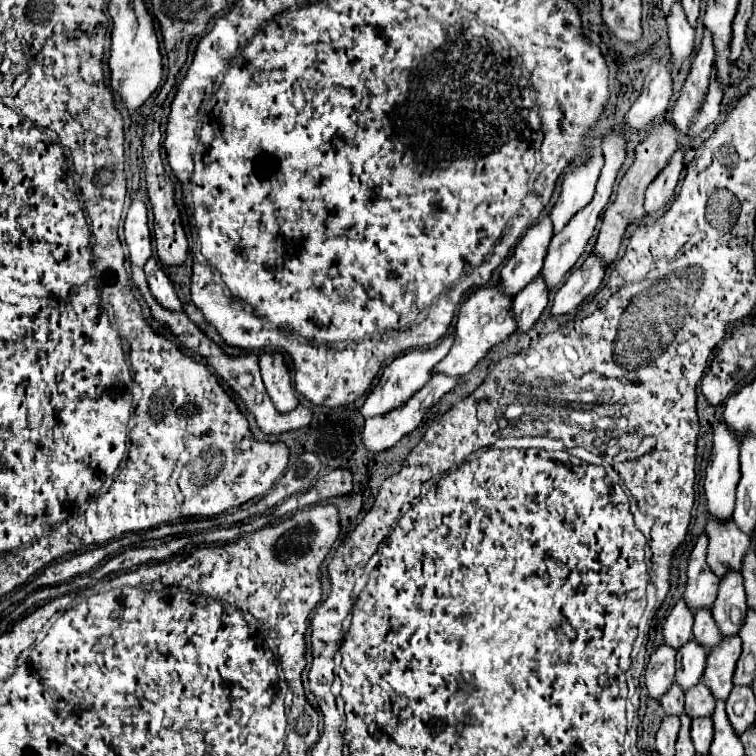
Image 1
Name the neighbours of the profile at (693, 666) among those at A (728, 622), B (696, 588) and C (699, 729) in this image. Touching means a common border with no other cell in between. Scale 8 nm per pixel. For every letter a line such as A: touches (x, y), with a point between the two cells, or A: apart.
A: apart
B: apart
C: apart

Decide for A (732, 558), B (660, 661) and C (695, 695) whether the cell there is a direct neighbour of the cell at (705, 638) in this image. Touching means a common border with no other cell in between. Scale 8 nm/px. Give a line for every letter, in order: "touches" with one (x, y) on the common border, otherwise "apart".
A: apart
B: apart
C: apart

